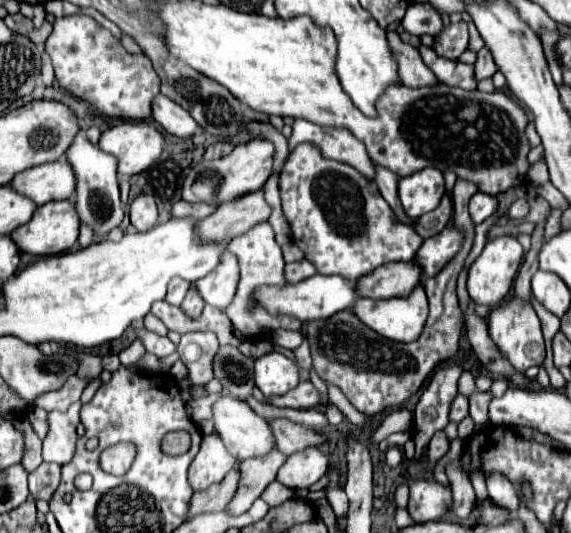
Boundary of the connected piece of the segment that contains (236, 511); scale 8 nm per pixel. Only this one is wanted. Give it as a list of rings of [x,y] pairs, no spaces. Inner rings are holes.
[[[274,447],[268,455],[244,459],[242,461],[242,487],[238,489],[238,495],[228,503],[228,509],[232,515],[242,515],[252,507],[252,503],[262,495],[262,491],[272,483],[278,475],[278,467],[286,463],[286,455]]]

